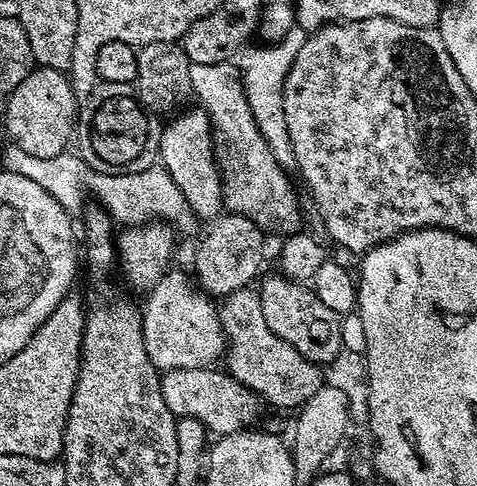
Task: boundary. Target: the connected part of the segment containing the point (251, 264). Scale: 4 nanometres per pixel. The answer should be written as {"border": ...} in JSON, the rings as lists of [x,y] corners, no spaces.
{"border":[[[229,211],[223,212],[211,225],[214,226],[207,231],[206,238],[194,253],[192,277],[203,293],[214,299],[224,299],[232,291],[247,288],[253,282],[250,280],[263,272],[262,256],[266,253],[266,241],[262,238],[264,229],[242,213]]]}

